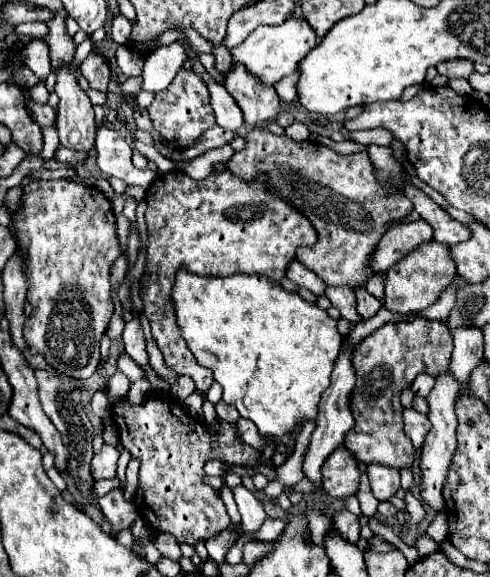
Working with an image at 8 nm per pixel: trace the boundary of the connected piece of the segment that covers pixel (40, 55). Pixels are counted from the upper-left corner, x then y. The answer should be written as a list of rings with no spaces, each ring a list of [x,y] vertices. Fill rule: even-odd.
[[[30,40],[24,44],[24,48],[16,50],[18,56],[22,56],[24,60],[24,66],[28,66],[38,78],[46,78],[52,70],[52,64],[50,64],[50,54],[48,54],[48,44],[44,40]]]

